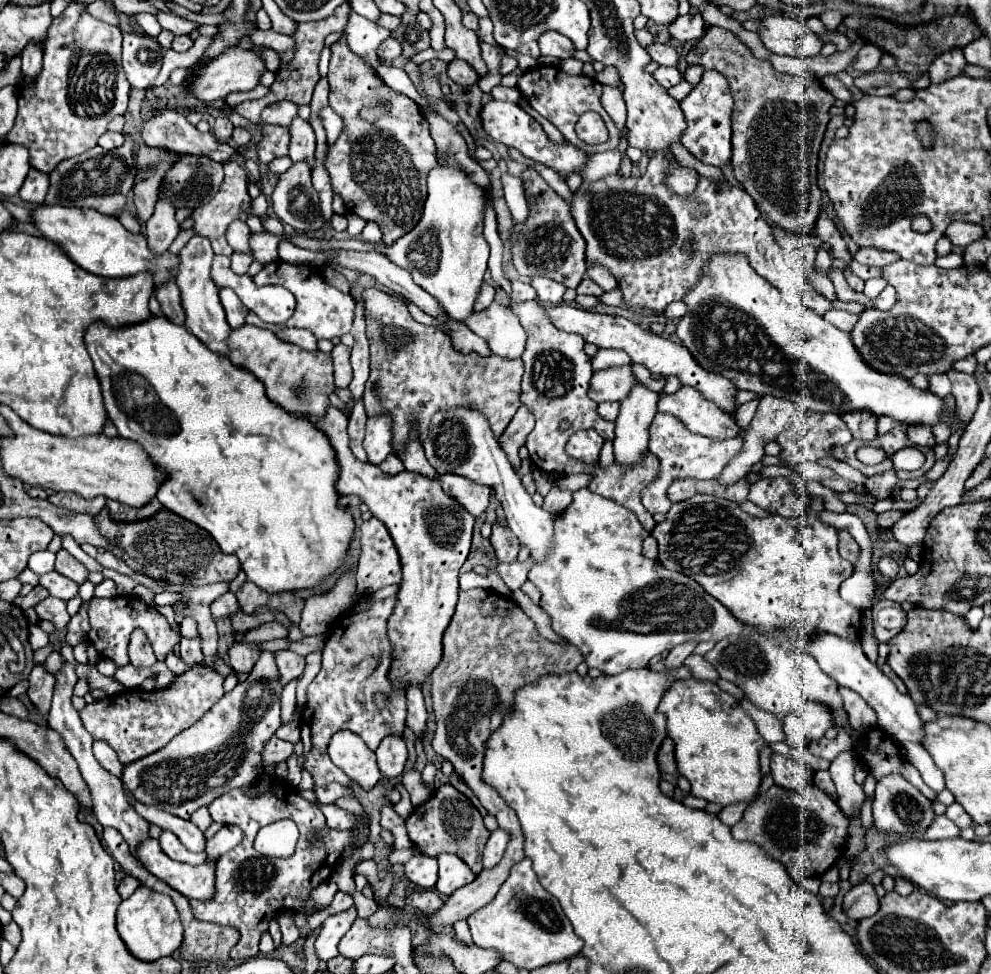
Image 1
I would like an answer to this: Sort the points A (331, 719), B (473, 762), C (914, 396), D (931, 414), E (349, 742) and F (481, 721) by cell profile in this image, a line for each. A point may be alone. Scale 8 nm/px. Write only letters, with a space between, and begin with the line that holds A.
A
B F
C D
E

